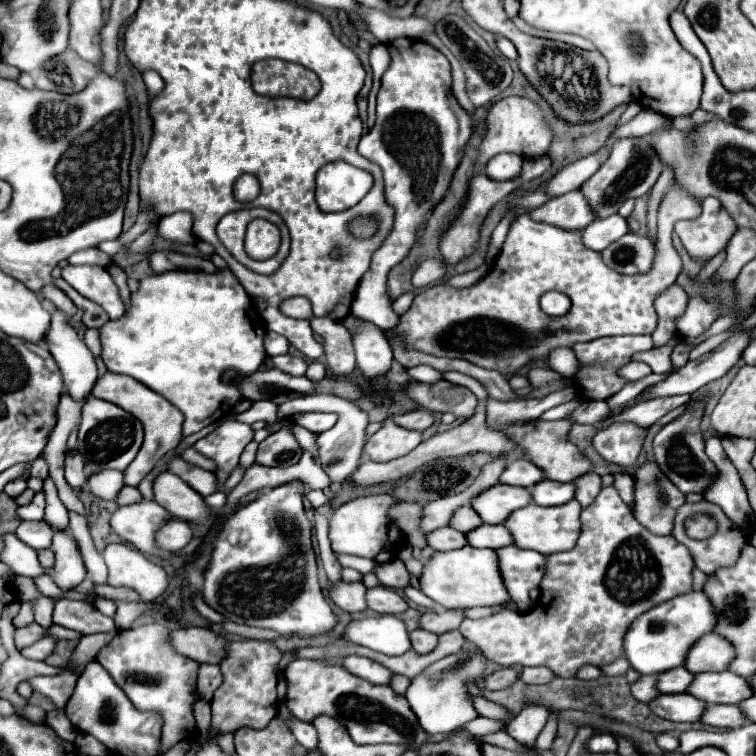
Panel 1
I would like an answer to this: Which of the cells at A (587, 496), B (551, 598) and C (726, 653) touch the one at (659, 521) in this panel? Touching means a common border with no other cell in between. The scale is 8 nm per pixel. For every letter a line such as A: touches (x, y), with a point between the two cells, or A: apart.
A: apart
B: touches (646, 527)
C: apart

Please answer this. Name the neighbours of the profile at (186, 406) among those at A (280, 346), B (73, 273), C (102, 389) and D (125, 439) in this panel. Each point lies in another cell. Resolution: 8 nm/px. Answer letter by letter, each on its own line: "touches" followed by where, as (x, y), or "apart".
A: touches (263, 345)
B: touches (117, 317)
C: touches (154, 391)
D: apart

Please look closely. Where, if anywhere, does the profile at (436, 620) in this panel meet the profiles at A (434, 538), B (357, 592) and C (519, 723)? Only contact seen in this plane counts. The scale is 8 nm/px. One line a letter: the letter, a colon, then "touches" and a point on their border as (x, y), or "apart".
A: apart
B: apart
C: apart

